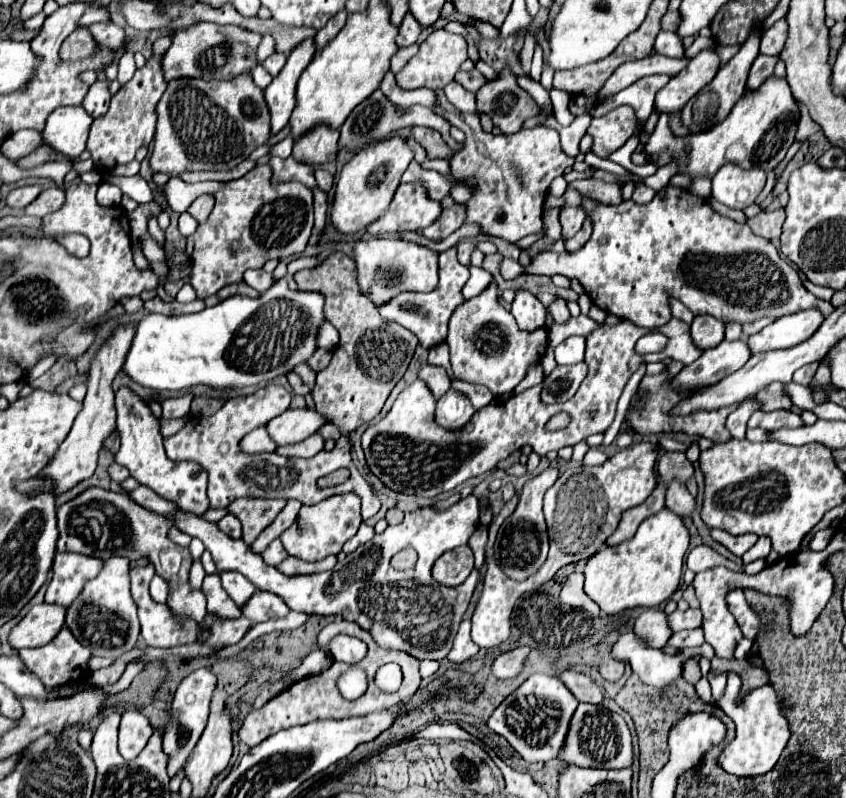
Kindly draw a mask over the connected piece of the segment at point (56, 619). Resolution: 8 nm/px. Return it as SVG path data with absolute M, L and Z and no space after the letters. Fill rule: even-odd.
M45 602L33 606L27 616L11 630L9 646L13 650L45 646L65 626L65 610L67 608L63 606L53 606Z

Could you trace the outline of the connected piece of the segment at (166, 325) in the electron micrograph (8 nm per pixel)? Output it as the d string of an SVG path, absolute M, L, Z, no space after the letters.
M283 277L257 300L231 296L197 314L143 316L125 356L123 372L133 382L153 390L181 390L195 384L239 388L269 382L313 356L317 328L323 320L323 296L293 292Z

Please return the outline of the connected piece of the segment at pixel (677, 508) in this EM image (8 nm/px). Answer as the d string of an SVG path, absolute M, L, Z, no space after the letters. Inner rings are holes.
M669 482L667 490L665 490L665 506L679 516L689 516L695 506L695 498L687 492L685 484Z

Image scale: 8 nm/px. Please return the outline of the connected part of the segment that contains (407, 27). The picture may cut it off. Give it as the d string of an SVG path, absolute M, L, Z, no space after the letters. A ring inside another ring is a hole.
M409 12L409 14L405 16L405 20L403 20L403 24L399 26L399 34L397 34L395 42L397 42L399 48L411 46L411 44L417 42L419 34L421 34L421 26L419 26L419 22L413 18L413 14Z

